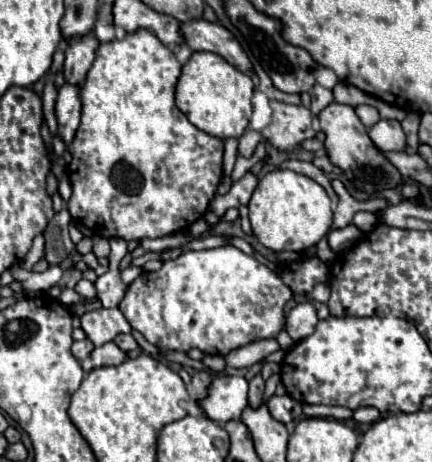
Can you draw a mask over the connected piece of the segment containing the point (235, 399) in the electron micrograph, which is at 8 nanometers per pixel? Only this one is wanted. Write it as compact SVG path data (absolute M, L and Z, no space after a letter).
M219 373L211 383L209 395L199 405L209 419L241 419L241 413L247 407L247 381L237 375L229 377Z

